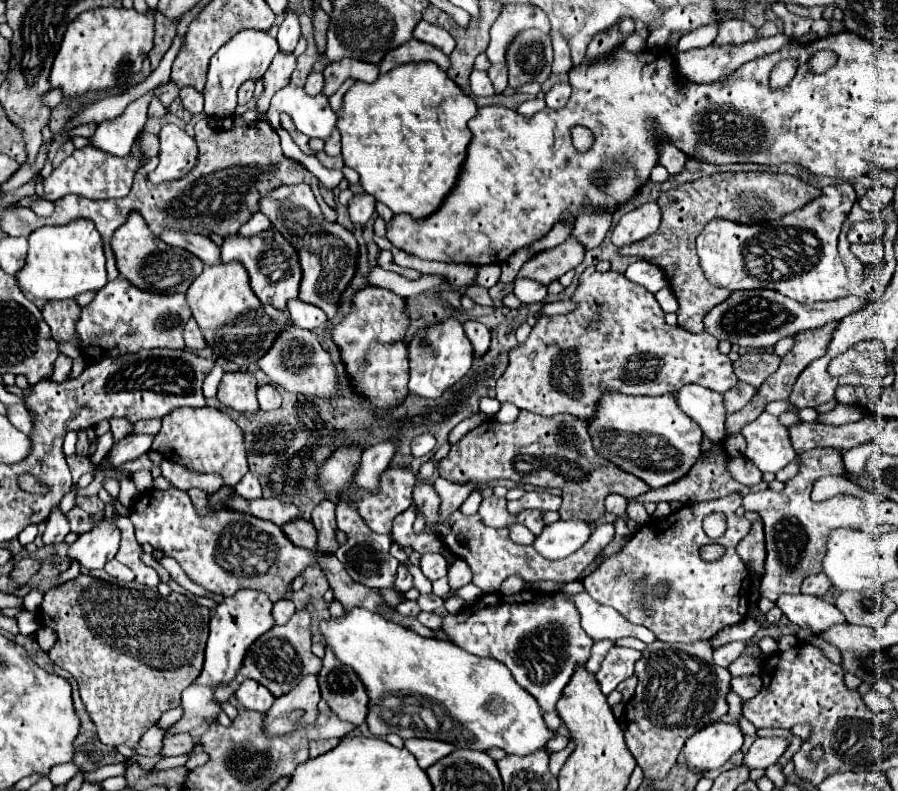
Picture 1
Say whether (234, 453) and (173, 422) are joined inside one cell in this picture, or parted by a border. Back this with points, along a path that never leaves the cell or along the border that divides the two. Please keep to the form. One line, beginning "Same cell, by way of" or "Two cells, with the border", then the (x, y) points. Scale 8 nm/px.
Same cell, by way of (235, 447), (188, 423)

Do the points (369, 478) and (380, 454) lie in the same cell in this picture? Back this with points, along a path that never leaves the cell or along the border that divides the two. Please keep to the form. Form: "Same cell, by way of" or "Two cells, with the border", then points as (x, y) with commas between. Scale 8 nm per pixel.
Same cell, by way of (373, 469)

